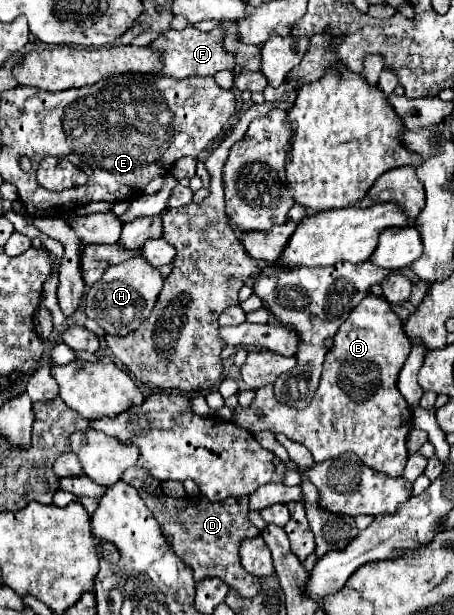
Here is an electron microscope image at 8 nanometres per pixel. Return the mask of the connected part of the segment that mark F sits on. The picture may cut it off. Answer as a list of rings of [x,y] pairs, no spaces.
[[[187,26],[181,32],[167,30],[159,34],[159,38],[151,46],[163,52],[161,56],[163,74],[181,80],[187,76],[213,76],[221,70],[235,70],[235,54],[225,48],[223,38],[225,38],[225,30],[221,26],[213,28],[211,32],[201,32],[193,26]]]

